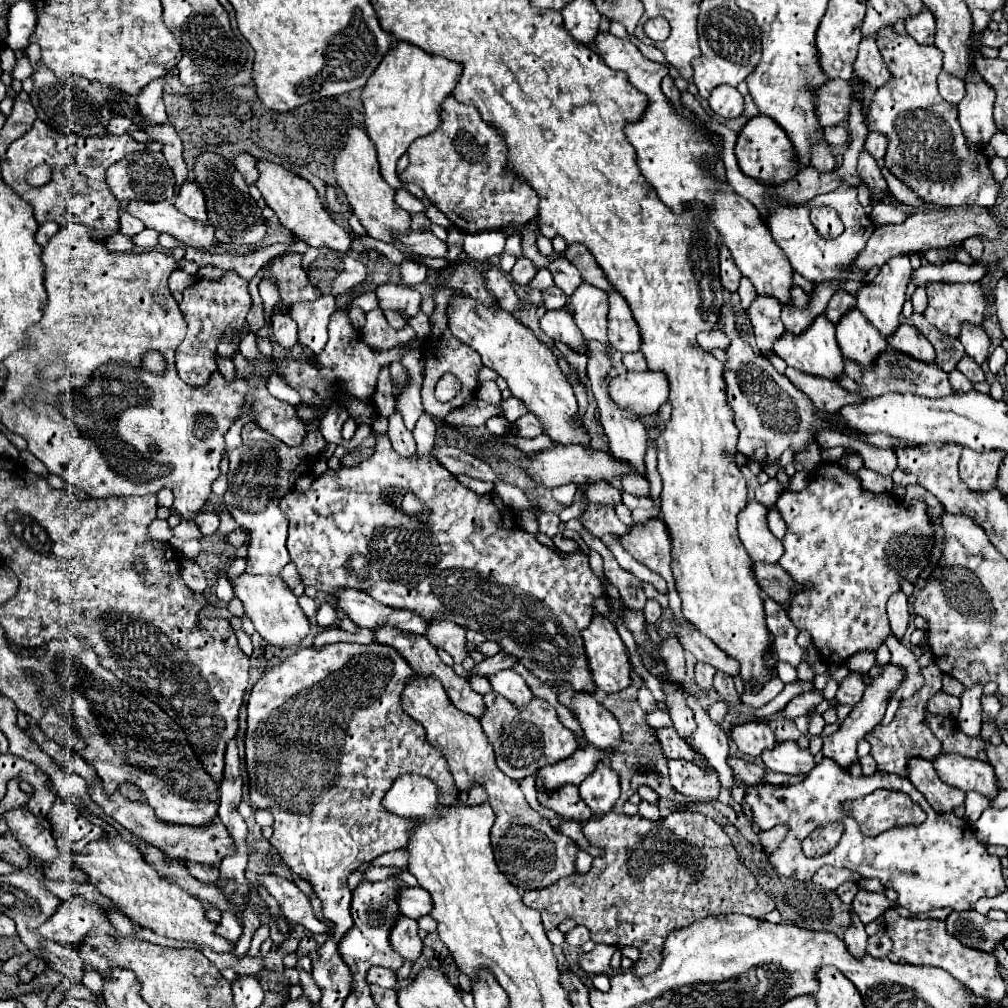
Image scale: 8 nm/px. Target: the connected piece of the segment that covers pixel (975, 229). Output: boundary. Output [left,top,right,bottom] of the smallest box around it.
[854,207,1000,271]

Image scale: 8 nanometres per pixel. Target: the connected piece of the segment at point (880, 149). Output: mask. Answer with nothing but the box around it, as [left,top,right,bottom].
[864,133,888,159]

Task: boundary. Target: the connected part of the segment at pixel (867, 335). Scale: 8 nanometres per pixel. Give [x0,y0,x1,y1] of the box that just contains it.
[836,307,888,367]

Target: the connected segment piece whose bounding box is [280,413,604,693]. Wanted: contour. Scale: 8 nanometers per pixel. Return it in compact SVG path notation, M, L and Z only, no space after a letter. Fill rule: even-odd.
M424 413L420 419L418 419L418 423L416 423L416 429L414 429L414 435L416 435L416 443L418 443L418 451L414 453L414 457L398 457L398 453L394 453L394 449L392 449L392 445L390 445L390 439L386 437L386 433L380 433L380 435L376 435L376 451L374 451L374 455L368 459L368 461L362 461L360 465L356 465L356 467L346 467L346 469L340 469L340 471L332 471L332 469L328 469L324 475L320 475L318 479L314 479L314 483L310 485L310 489L308 491L304 491L304 493L300 493L300 491L290 491L290 493L286 493L282 499L280 499L280 505L282 505L282 509L288 513L288 517L290 517L290 527L288 527L288 551L290 551L290 557L292 557L292 563L298 567L298 571L300 571L300 575L302 575L302 583L304 585L314 585L318 591L324 591L324 593L336 593L336 591L342 591L342 589L356 589L356 591L364 591L364 593L368 593L368 595L372 595L376 601L380 601L380 603L384 603L384 605L388 605L388 607L398 607L398 609L410 609L410 611L414 611L414 613L418 613L420 617L424 617L424 619L446 619L446 621L454 621L454 623L458 623L458 625L462 625L462 627L466 627L466 629L474 629L474 631L480 631L486 639L490 639L490 641L496 641L500 647L502 647L502 651L504 653L512 653L512 657L516 657L534 677L538 677L542 683L546 683L546 685L570 685L572 689L578 689L578 693L594 693L594 689L596 689L596 685L594 685L594 679L592 679L592 673L590 673L590 667L588 667L588 657L586 657L586 653L584 653L584 641L582 641L582 635L580 635L580 631L586 627L586 625L590 625L590 621L592 621L592 617L594 617L594 601L596 599L600 599L600 597L604 597L604 585L602 585L602 581L592 573L592 569L590 569L590 563L588 563L588 555L586 553L582 553L582 551L578 551L578 553L556 553L554 549L550 549L550 547L546 547L546 545L542 545L534 535L530 535L530 533L526 533L520 525L518 525L518 521L512 517L512 509L508 509L504 503L502 503L502 499L492 491L492 493L486 493L486 495L480 495L480 493L474 493L474 491L470 491L470 489L466 489L446 467L442 467L438 461L436 461L436 457L432 455L432 449L434 449L434 435L436 435L436 425L434 425L434 421L432 421L432 417L428 415L428 413ZM536 621L538 621L538 637L542 639L540 641L540 647L536 647Z

